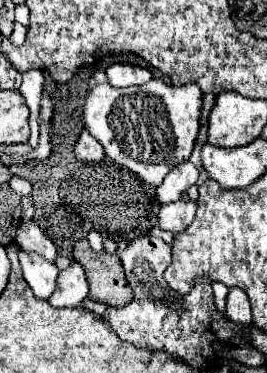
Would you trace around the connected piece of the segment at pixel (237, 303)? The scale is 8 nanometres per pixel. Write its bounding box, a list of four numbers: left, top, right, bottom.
[227,288,251,326]

